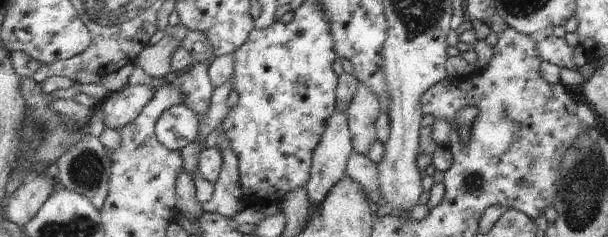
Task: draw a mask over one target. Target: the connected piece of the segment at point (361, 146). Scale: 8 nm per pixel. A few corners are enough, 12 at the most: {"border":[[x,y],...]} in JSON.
{"border":[[359,82],[346,111],[354,152],[371,149],[378,94]]}

